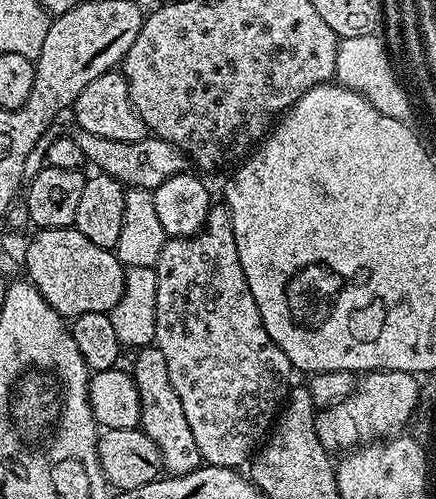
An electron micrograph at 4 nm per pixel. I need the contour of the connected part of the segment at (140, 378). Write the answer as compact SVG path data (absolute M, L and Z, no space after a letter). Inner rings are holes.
M156 345L145 346L136 352L137 360L131 366L131 374L139 389L141 402L140 430L157 447L164 470L169 475L186 475L202 466L199 445L191 437L191 425L187 425L187 416L183 414L183 404L171 385L171 376L167 373L167 360Z

